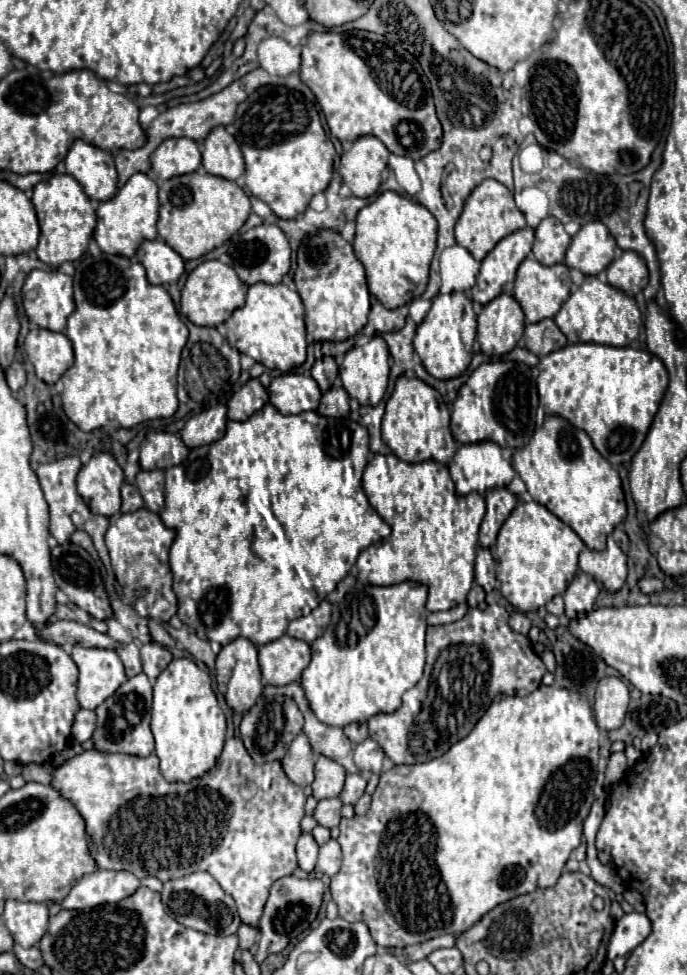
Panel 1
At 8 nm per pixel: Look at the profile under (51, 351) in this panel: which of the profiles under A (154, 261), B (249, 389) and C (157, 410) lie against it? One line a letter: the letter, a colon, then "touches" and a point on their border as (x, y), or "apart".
A: apart
B: apart
C: touches (73, 354)

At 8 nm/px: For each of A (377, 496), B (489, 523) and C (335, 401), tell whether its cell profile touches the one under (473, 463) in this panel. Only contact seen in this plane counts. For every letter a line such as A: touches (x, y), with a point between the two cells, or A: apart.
A: touches (454, 486)
B: touches (495, 488)
C: apart

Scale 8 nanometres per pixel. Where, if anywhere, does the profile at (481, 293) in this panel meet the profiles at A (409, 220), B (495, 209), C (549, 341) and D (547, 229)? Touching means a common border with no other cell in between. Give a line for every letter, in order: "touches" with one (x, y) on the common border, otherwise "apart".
A: apart
B: touches (502, 239)
C: apart
D: touches (533, 242)

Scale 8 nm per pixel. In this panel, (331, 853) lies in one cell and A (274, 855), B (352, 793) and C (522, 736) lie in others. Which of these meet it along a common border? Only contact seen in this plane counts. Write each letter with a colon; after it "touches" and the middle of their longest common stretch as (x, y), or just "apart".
A: apart
B: apart
C: touches (341, 859)

